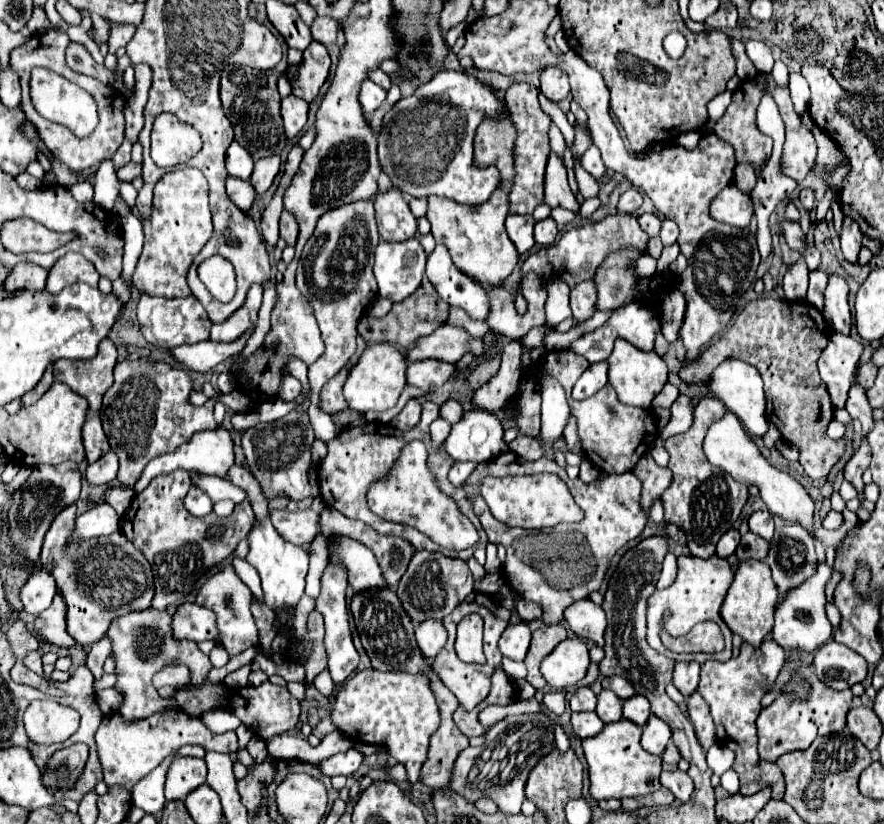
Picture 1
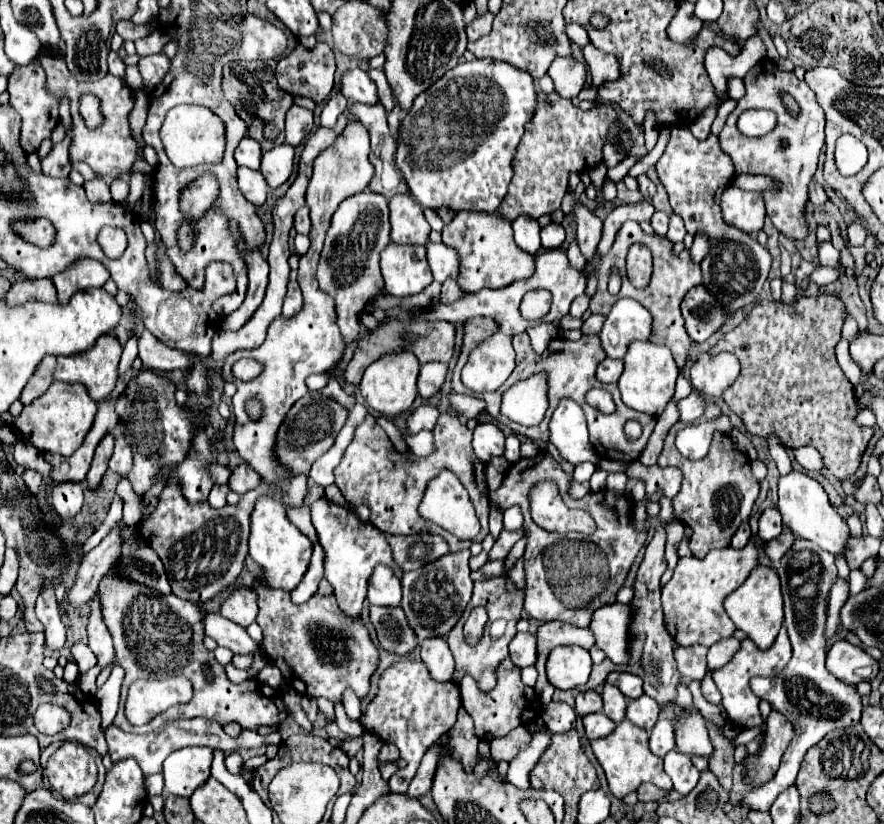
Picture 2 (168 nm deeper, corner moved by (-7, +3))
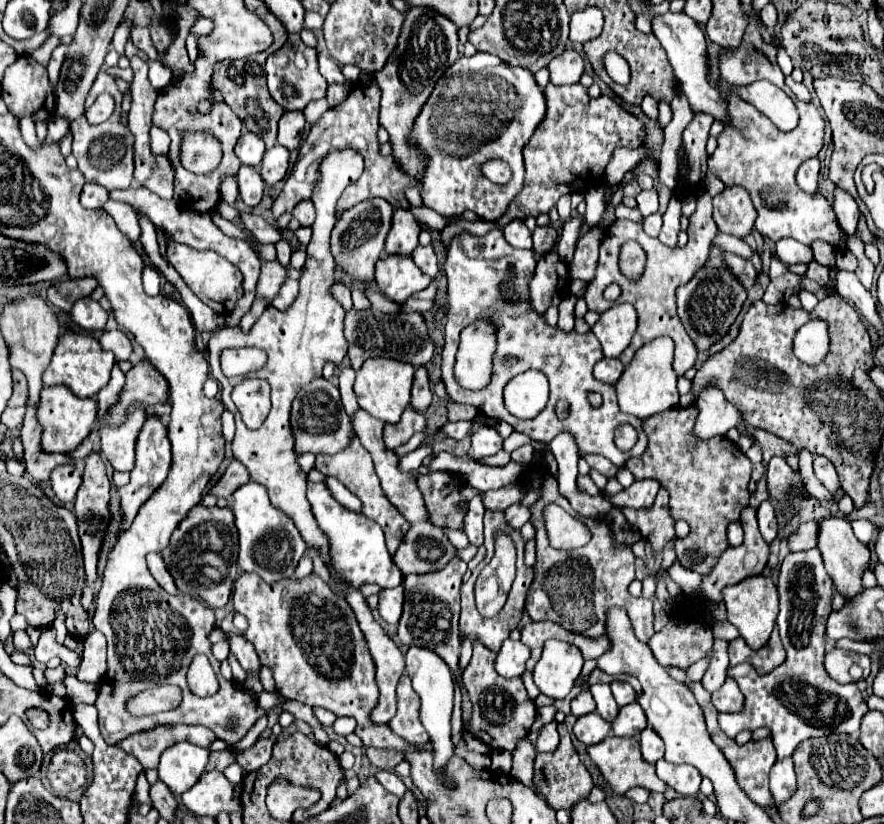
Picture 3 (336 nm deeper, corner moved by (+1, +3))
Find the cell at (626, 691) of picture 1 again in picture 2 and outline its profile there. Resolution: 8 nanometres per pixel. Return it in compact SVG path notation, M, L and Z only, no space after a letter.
M612 672L612 674L608 674L606 682L612 686L618 686L626 698L640 698L642 696L642 682L640 682L640 676L636 676L636 674Z

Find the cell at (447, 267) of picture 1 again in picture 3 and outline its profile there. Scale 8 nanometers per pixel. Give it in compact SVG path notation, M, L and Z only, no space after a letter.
M418 246L414 252L412 252L412 258L416 262L416 266L428 274L430 278L434 278L438 274L438 258L436 258L436 252L432 246Z

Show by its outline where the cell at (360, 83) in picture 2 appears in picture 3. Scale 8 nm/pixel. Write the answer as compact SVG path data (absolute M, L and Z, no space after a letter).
M318 54L318 70L328 84L344 84L346 88L350 88L350 84L346 82L346 78L340 72L340 66L330 56Z

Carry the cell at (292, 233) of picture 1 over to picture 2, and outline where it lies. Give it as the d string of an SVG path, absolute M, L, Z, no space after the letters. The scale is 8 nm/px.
M302 206L296 216L294 216L294 230L298 234L308 234L310 232L310 216L308 216L308 208Z

